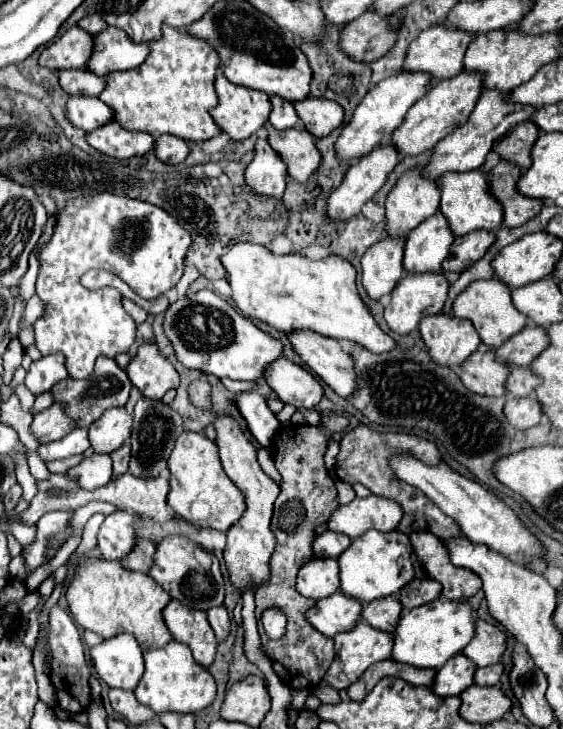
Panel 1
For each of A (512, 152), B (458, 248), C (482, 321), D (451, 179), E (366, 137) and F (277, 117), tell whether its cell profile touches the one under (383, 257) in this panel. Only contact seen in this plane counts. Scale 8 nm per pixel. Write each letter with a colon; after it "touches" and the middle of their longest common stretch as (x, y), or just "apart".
A: apart
B: apart
C: apart
D: apart
E: apart
F: apart

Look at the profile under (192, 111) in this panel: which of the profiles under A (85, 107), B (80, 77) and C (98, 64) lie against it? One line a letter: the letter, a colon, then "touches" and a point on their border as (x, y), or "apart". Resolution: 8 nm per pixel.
A: touches (109, 107)
B: touches (104, 87)
C: touches (134, 67)

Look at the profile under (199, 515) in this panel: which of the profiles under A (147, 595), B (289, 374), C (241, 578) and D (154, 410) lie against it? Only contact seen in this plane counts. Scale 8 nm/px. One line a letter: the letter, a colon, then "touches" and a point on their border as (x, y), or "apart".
A: apart
B: apart
C: touches (233, 483)
D: touches (173, 448)

